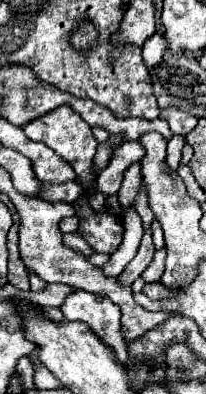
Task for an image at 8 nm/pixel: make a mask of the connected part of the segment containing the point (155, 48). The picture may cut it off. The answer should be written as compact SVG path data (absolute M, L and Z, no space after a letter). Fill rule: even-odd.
M154 34L142 48L142 58L144 58L144 64L146 68L154 68L162 56L166 54L166 40L162 40L164 36L162 34Z

